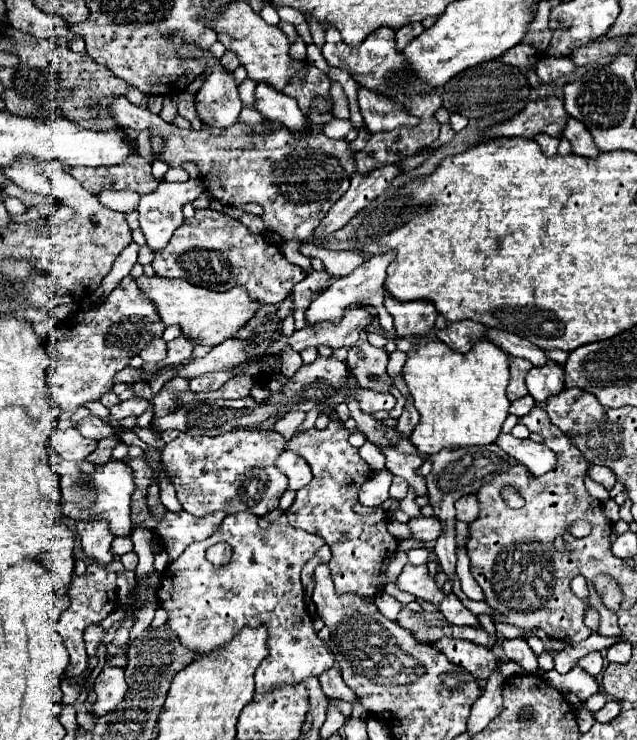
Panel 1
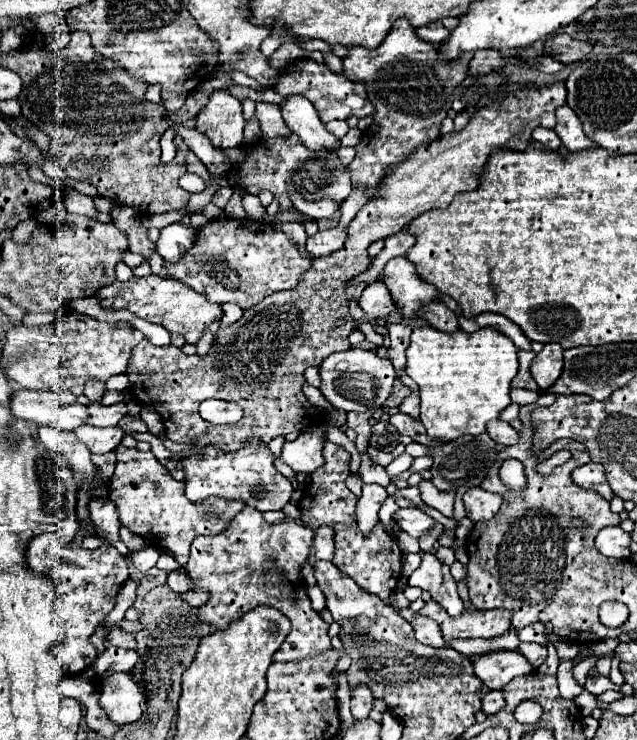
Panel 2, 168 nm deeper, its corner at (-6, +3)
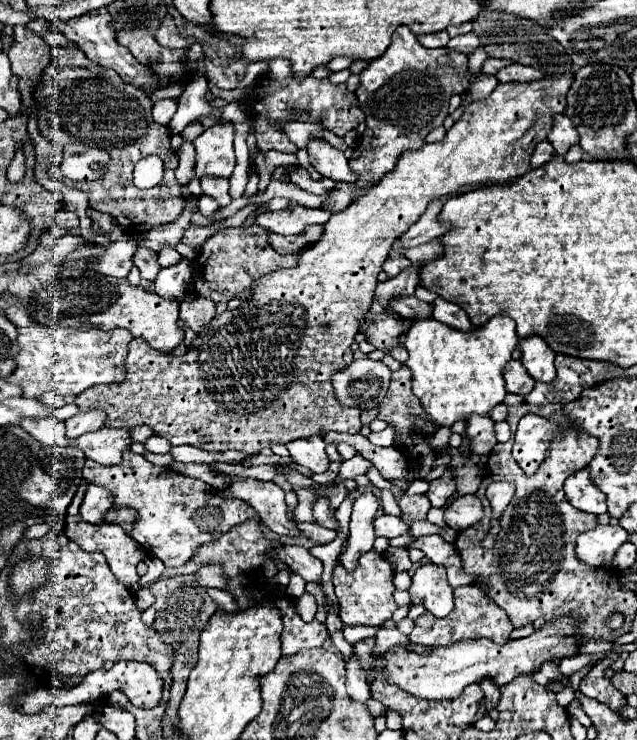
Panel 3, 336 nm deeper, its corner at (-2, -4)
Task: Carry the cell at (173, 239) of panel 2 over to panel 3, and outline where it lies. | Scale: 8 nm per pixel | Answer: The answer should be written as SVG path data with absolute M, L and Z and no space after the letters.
M180 259L170 267L162 267L154 279L154 293L182 301L192 289L192 267L190 259Z

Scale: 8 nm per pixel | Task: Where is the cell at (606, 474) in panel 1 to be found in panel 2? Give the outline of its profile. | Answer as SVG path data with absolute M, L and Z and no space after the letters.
M588 462L588 464L580 466L580 468L576 468L576 470L572 472L572 480L574 480L574 484L578 484L578 486L584 488L584 490L594 490L594 492L598 492L598 494L600 494L604 500L608 500L608 502L614 498L610 486L608 486L608 482L606 482L606 474L604 474L604 466L602 466L602 464Z

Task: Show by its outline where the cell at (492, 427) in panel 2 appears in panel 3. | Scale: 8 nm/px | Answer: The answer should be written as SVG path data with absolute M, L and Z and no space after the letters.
M480 415L470 417L468 427L466 427L466 435L470 437L472 451L478 455L490 453L492 447L498 443L496 435L494 435L494 421L490 417L480 417Z

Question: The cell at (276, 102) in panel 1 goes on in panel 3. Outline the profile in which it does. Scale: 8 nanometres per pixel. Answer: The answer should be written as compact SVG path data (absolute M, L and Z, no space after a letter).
M312 137L306 149L310 155L310 163L316 167L316 171L322 177L330 177L334 181L348 181L348 183L356 181L356 175L350 171L344 153L334 149L328 141L320 137Z

